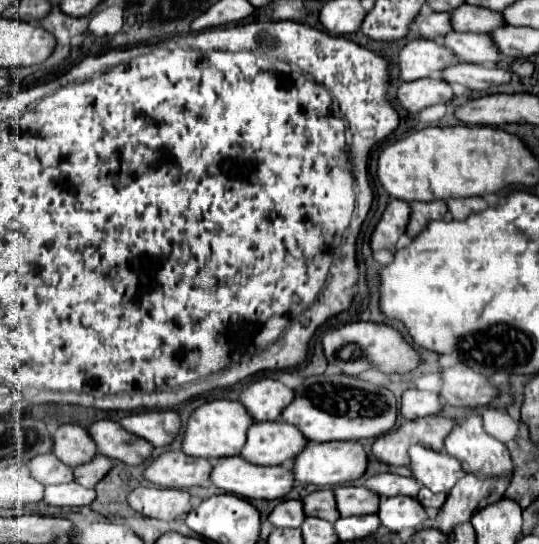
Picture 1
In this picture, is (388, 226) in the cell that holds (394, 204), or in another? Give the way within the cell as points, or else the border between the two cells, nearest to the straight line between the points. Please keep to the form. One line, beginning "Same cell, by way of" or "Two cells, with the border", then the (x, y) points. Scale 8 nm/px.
Same cell, by way of (395, 220)

